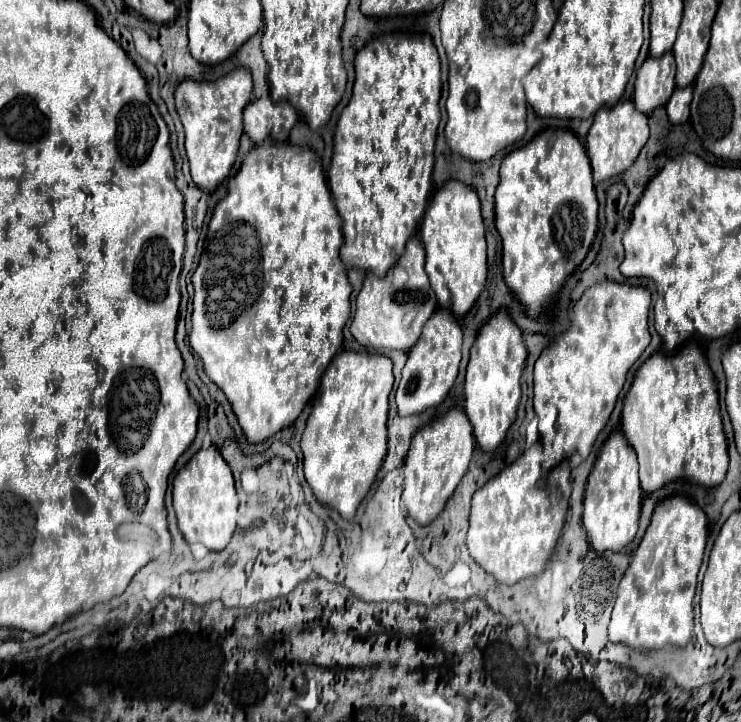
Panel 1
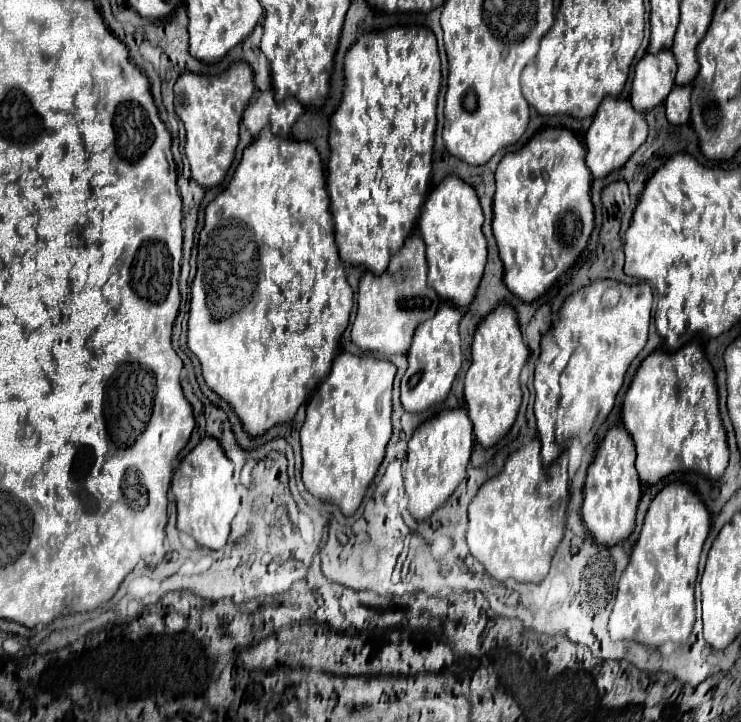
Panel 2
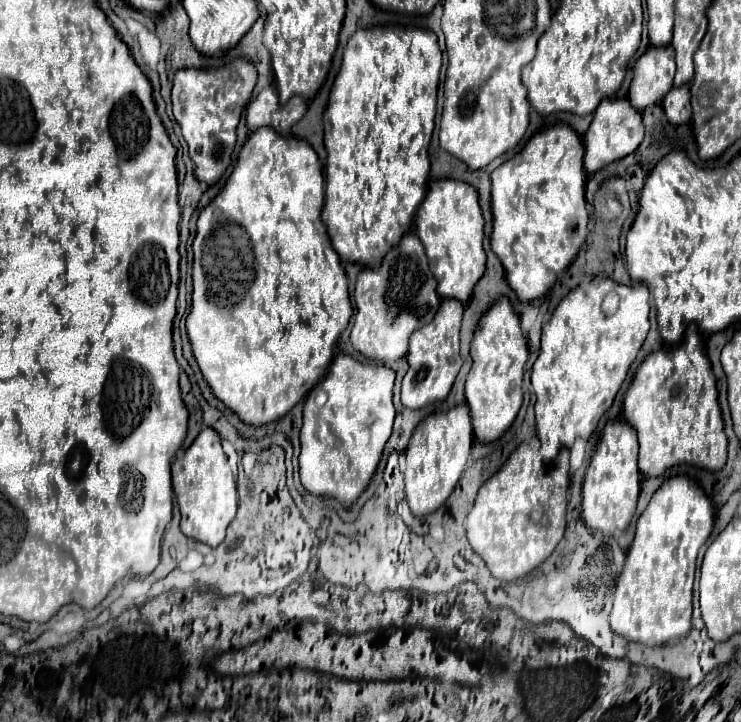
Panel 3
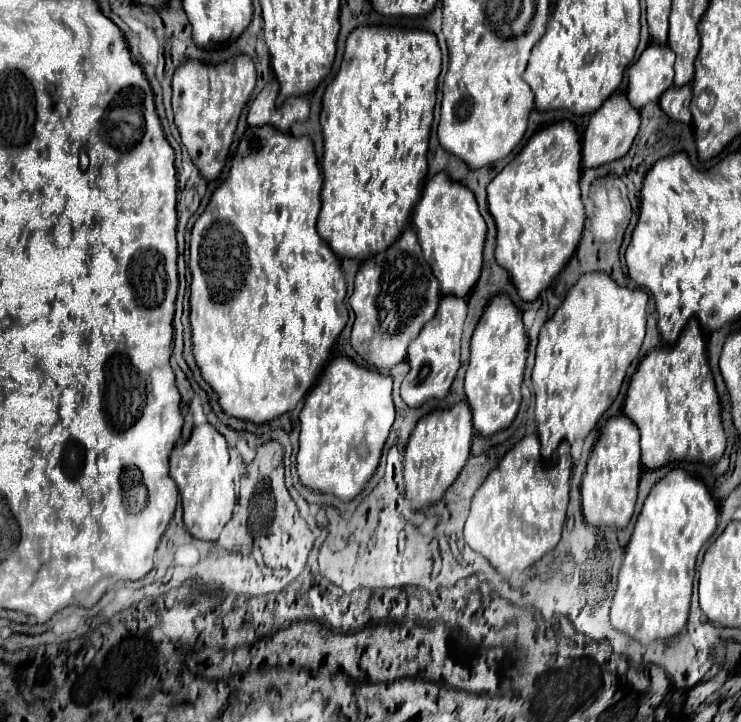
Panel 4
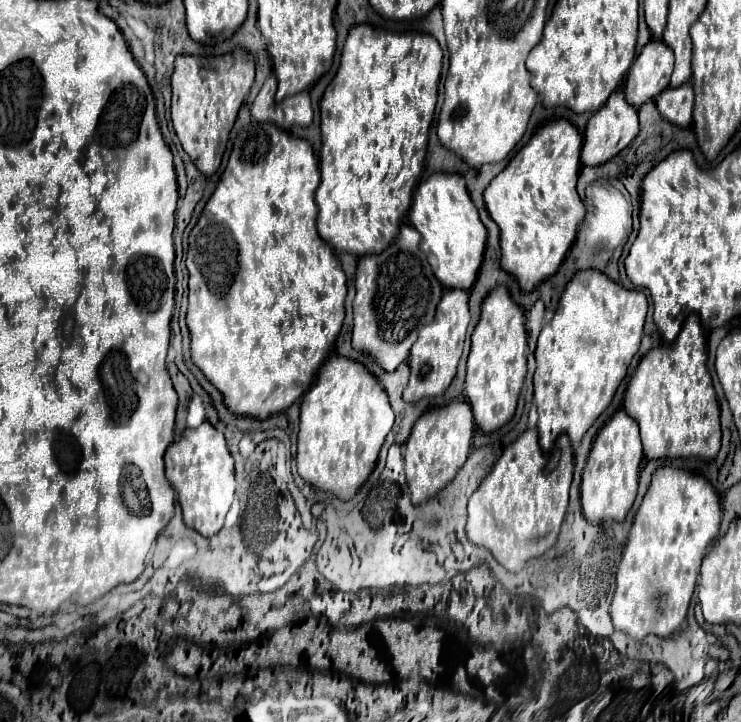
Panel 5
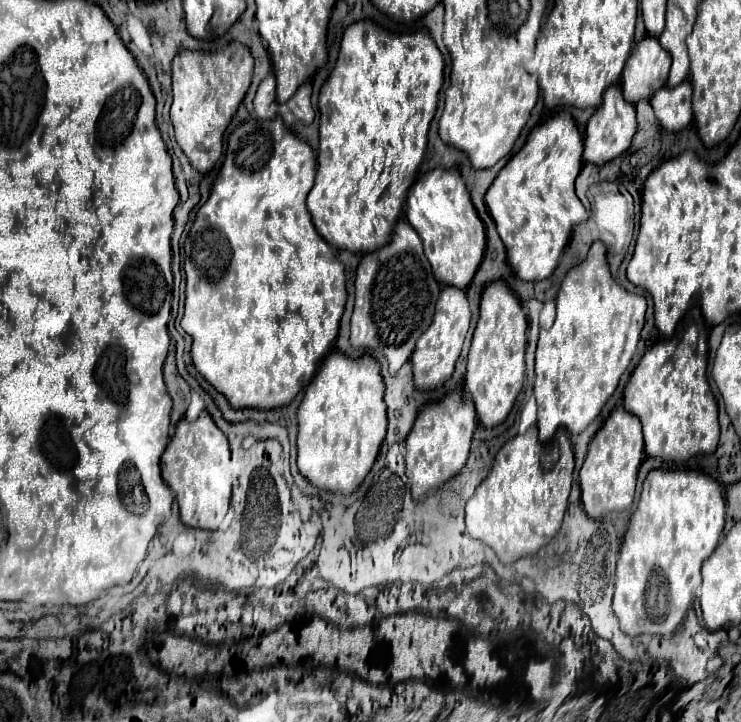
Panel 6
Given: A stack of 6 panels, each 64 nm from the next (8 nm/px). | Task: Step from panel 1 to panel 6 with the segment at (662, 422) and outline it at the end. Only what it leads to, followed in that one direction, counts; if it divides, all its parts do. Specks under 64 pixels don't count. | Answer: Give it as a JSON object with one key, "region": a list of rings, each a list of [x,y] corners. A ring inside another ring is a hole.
{"region":[[[692,308],[690,326],[684,332],[678,332],[670,340],[654,344],[640,360],[636,370],[630,376],[630,382],[624,388],[624,408],[638,416],[644,426],[644,450],[648,456],[682,462],[694,454],[710,454],[718,444],[718,406],[710,392],[706,380],[706,356],[708,356],[708,326],[700,316],[700,308]]]}

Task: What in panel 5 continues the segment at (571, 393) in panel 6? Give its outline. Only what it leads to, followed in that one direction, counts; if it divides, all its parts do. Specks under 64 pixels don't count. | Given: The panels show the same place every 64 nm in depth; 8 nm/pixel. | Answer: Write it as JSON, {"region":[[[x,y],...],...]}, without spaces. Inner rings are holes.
{"region":[[[596,268],[578,270],[566,284],[556,314],[550,324],[540,332],[536,346],[536,372],[534,372],[534,398],[538,406],[538,438],[544,452],[548,452],[560,434],[568,434],[572,442],[580,442],[584,432],[608,408],[614,392],[618,390],[626,370],[638,352],[648,300],[642,292],[630,292],[610,280]]]}

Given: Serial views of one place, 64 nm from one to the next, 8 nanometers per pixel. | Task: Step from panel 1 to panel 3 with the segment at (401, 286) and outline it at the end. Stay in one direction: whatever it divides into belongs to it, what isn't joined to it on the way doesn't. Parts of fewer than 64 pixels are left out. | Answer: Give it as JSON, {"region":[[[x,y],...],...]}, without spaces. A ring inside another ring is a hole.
{"region":[[[414,232],[404,234],[398,246],[394,246],[380,262],[378,268],[364,268],[358,274],[356,288],[354,288],[354,306],[356,306],[356,316],[354,316],[354,326],[350,332],[350,342],[352,346],[366,356],[368,360],[388,364],[394,360],[400,360],[408,352],[408,340],[410,336],[420,330],[424,324],[432,320],[436,314],[436,308],[440,306],[440,296],[436,292],[436,278],[432,276],[428,268],[428,260],[424,256],[424,246],[420,238]]]}

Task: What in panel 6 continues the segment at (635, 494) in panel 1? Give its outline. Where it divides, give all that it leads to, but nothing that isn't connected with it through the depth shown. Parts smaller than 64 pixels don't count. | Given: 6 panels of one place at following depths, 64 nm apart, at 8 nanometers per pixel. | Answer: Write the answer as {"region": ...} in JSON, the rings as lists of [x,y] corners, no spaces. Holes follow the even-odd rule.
{"region":[[[618,406],[594,434],[586,460],[580,468],[580,488],[582,488],[582,506],[590,518],[600,518],[608,512],[624,512],[632,506],[636,474],[640,462],[644,460],[644,442],[640,420]]]}

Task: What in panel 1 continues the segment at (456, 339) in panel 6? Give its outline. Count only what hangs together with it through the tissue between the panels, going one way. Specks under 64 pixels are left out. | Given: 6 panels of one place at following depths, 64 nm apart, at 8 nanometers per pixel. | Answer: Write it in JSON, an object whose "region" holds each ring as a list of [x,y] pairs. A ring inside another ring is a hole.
{"region":[[[436,310],[424,324],[420,340],[416,340],[416,344],[408,352],[408,362],[402,370],[402,380],[396,392],[398,412],[402,416],[420,414],[430,406],[438,406],[446,398],[458,376],[460,346],[462,346],[462,330],[456,316],[452,316],[452,312]]]}

